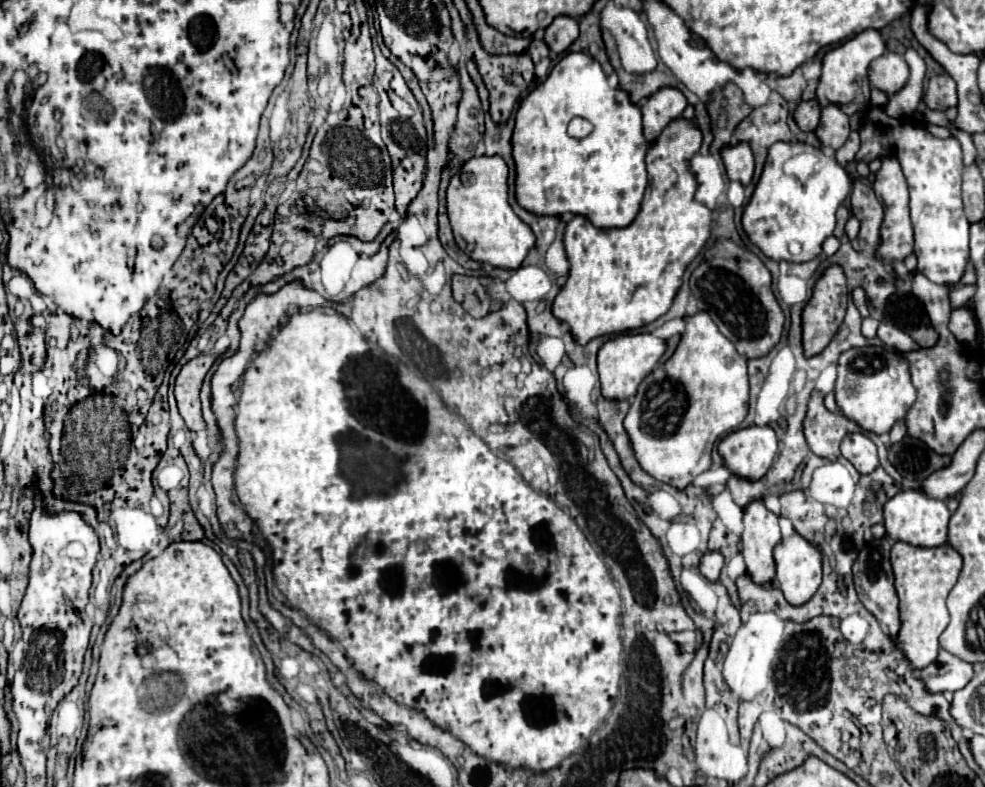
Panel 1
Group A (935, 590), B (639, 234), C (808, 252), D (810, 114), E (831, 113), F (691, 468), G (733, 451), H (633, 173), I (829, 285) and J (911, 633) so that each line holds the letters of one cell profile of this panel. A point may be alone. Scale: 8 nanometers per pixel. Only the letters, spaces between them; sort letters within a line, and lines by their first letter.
A J
B
C
D
E
F
G
H
I

